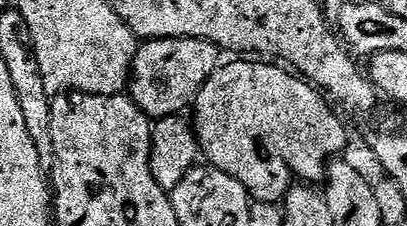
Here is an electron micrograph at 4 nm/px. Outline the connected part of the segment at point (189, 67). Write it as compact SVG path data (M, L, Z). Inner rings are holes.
M149 40L138 45L140 48L134 49L131 56L131 66L129 69L129 96L144 117L152 116L152 121L162 120L163 117L174 116L182 113L182 108L192 103L195 95L199 93L203 83L210 78L212 72L217 67L215 55L217 49L214 44L208 44L204 40Z

